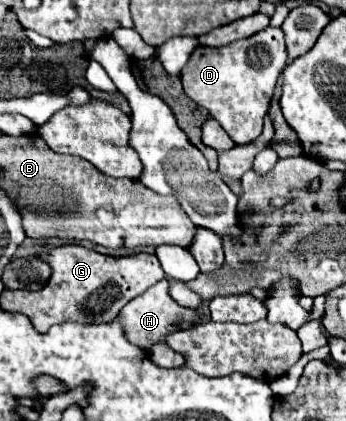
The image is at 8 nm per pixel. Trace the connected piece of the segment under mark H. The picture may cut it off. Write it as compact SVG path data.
M161 280L157 282L155 286L151 286L145 294L133 298L123 310L121 314L117 316L117 320L123 324L123 330L125 330L125 338L143 348L143 350L149 350L151 346L159 344L159 342L165 342L165 336L169 336L169 332L177 332L177 330L187 330L191 326L197 326L197 324L207 324L211 320L211 314L209 314L209 308L203 304L199 308L185 308L185 306L179 306L171 296L169 296L169 282L167 280Z

